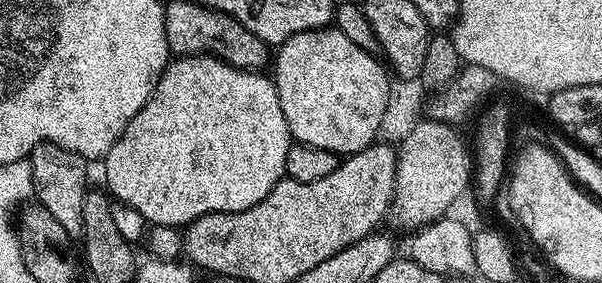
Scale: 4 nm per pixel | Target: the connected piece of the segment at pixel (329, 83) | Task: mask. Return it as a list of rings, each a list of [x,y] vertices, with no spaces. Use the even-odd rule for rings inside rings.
[[[340,30],[296,32],[277,47],[272,77],[295,143],[349,156],[368,148],[379,137],[391,75],[373,53],[352,44]]]

